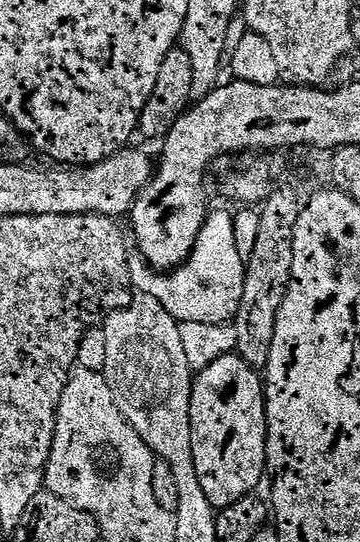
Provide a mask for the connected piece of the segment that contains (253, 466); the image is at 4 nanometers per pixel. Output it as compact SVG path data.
M226 354L221 356L221 360L213 360L209 368L198 371L194 375L191 384L191 431L193 432L193 464L197 468L197 480L201 480L201 489L204 490L209 504L217 512L237 504L237 500L254 495L255 490L262 480L263 474L267 470L267 395L265 393L265 382L260 371L251 367L238 354Z

